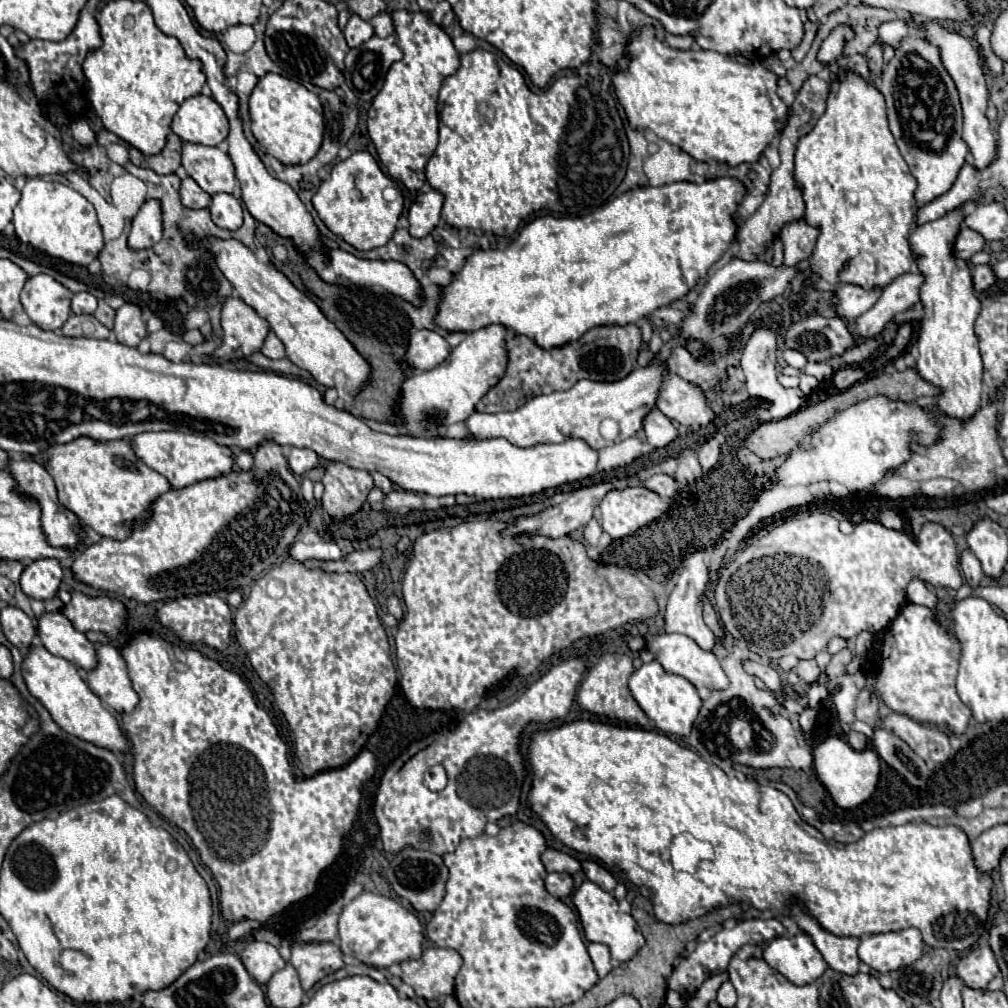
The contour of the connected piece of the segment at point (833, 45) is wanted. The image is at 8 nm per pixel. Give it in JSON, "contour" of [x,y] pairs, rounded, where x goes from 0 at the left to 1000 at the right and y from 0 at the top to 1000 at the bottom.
{"contour":[[[840,26],[828,28],[828,30],[822,34],[822,38],[816,42],[816,46],[814,46],[811,58],[816,60],[816,62],[832,62],[836,42],[842,40],[844,36],[846,36],[846,34],[844,34],[844,30],[842,30]]]}

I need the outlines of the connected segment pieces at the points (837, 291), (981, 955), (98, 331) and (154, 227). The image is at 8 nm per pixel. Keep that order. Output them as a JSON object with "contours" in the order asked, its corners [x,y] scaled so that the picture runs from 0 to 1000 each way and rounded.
{"contours":[[[[832,282],[832,286],[826,286],[826,294],[830,298],[826,302],[830,313],[844,319],[870,300],[874,288],[856,288],[846,282]]],[[[977,938],[977,940],[969,940],[969,942],[963,942],[961,946],[957,946],[951,952],[947,966],[949,966],[949,970],[953,970],[957,974],[957,978],[967,980],[967,982],[977,982],[981,972],[991,966],[991,958],[989,958],[989,952],[987,952],[983,940]]],[[[88,312],[80,313],[68,313],[68,317],[63,321],[61,329],[64,333],[86,333],[86,335],[108,335],[108,327]]],[[[148,198],[140,204],[138,212],[132,216],[128,230],[128,246],[144,248],[160,238],[160,206],[156,198]]]]}

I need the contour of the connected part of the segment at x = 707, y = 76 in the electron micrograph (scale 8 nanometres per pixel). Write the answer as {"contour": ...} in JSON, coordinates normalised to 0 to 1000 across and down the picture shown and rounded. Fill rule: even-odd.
{"contour":[[[636,28],[628,32],[628,40],[622,46],[622,52],[628,56],[624,69],[612,71],[608,75],[608,85],[612,87],[612,97],[618,103],[626,125],[632,129],[648,129],[654,137],[674,145],[689,159],[713,159],[721,165],[753,161],[769,133],[779,127],[783,105],[771,95],[773,77],[755,62],[739,60],[737,56],[719,56],[703,50],[688,52],[660,48],[654,40],[650,40],[648,28]]]}

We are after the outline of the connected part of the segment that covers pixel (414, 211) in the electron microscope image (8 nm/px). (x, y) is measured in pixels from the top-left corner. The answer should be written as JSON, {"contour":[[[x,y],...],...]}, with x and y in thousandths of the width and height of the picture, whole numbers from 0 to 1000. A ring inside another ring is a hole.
{"contour":[[[428,188],[424,192],[416,192],[406,206],[406,232],[412,236],[420,236],[428,232],[428,228],[434,224],[438,216],[438,202],[439,194],[434,188]]]}

